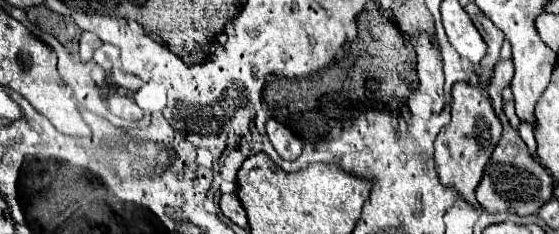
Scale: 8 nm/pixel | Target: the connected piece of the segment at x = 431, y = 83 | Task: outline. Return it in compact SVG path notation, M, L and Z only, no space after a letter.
M422 33L416 43L418 53L418 79L420 79L420 93L430 95L432 111L440 113L444 109L444 73L442 73L442 57L440 51L430 43L430 39Z

